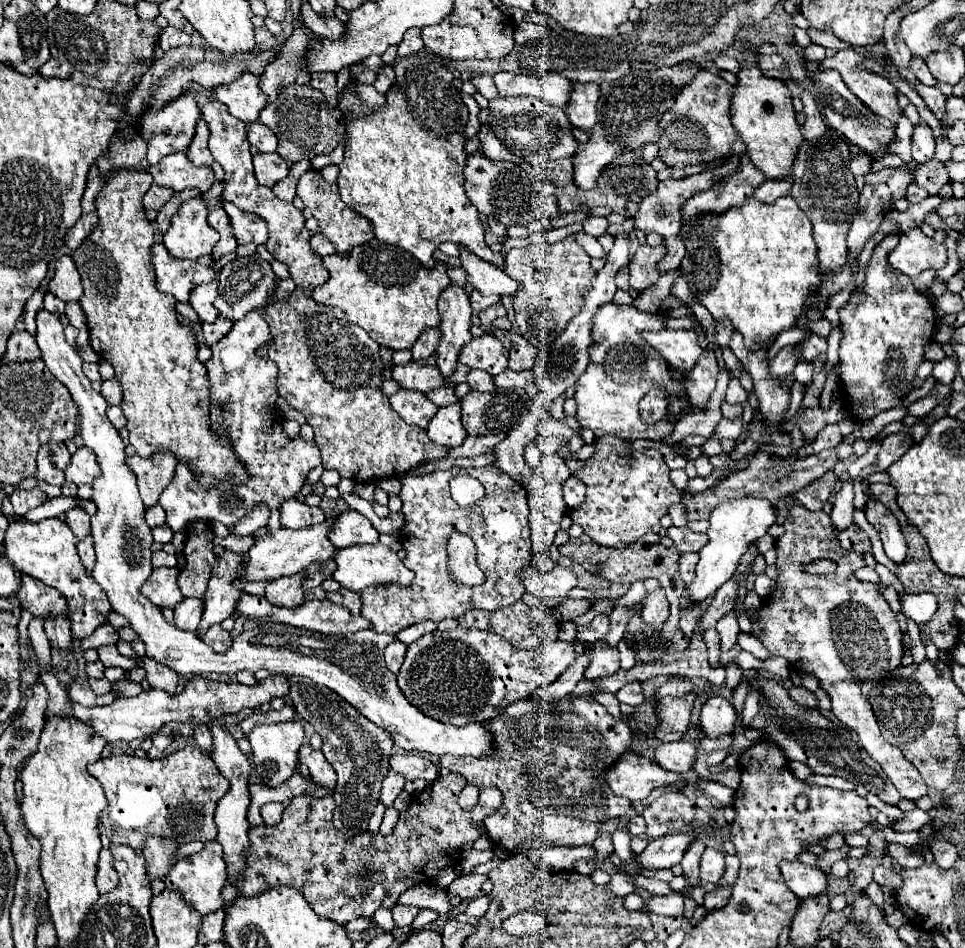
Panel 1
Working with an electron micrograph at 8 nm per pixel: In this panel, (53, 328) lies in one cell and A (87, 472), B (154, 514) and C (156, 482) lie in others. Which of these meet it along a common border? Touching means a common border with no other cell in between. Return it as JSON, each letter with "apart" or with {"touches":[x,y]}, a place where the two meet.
{"A":{"touches":[95,460]},"B":{"touches":[146,520]},"C":{"touches":[136,481]}}

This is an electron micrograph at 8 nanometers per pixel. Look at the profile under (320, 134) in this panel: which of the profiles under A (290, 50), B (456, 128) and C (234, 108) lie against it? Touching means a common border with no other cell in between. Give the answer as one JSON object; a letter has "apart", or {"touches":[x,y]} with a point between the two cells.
{"A":{"touches":[285,87]},"B":{"touches":[345,126]},"C":{"touches":[261,111]}}

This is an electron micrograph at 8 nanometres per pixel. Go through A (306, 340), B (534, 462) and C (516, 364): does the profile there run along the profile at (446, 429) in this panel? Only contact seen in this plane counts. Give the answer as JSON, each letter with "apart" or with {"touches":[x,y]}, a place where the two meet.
{"A":{"touches":[434,441]},"B":"apart","C":"apart"}

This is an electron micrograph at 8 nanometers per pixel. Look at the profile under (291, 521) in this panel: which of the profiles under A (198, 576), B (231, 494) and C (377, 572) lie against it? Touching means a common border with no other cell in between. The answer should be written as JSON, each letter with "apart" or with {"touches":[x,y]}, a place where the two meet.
{"A":"apart","B":{"touches":[285,501]},"C":"apart"}

